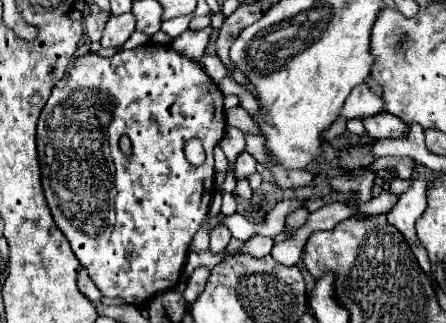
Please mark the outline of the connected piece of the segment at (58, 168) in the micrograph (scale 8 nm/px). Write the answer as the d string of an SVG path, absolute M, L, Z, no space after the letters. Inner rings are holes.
M144 44L140 48L134 50L124 50L124 52L116 52L112 58L104 58L100 54L84 54L80 58L74 60L74 66L66 72L66 76L62 80L58 80L52 88L52 94L40 114L38 120L38 158L40 158L40 168L42 168L42 184L44 184L44 194L46 194L46 202L48 208L54 216L54 222L58 228L62 228L64 236L68 238L72 252L76 254L76 258L80 260L80 264L88 270L92 282L100 288L100 292L108 298L124 298L128 304L132 306L146 306L148 298L172 290L180 278L182 278L182 268L186 264L188 252L190 252L190 242L194 238L194 234L200 230L200 226L204 224L208 210L210 210L210 202L212 202L212 194L214 194L214 158L212 158L212 150L214 146L222 140L226 130L226 112L224 112L224 96L220 92L220 88L212 82L212 78L204 72L204 68L196 62L190 60L182 54L178 54L170 44ZM128 136L130 144L132 144L132 152L130 156L126 156L120 150L120 138ZM192 138L198 138L204 146L206 152L206 160L200 166L192 166L186 156L184 156L184 144Z

